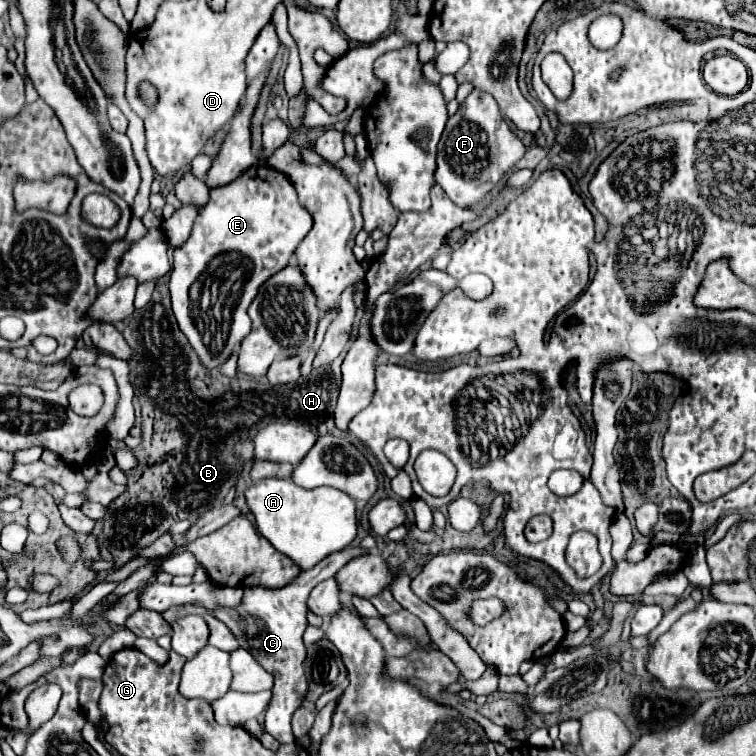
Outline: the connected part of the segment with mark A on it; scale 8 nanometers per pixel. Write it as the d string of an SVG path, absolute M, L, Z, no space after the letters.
M263 479L245 489L245 499L259 533L269 539L277 551L291 557L301 569L313 567L327 555L345 549L355 539L355 503L339 489L303 489L291 479Z

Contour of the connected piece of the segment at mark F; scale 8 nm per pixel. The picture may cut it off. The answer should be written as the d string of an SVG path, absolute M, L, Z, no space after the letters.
M473 89L457 113L449 117L441 135L435 173L437 185L441 185L447 197L459 207L473 207L521 157L523 143L505 123L495 99L481 89Z

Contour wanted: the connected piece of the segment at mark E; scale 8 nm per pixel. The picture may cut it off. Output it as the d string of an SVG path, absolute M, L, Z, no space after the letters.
M251 167L235 183L211 189L209 203L199 211L189 241L173 253L173 269L169 281L173 313L179 329L185 333L207 371L221 367L231 357L235 347L241 345L243 337L251 331L251 319L247 315L249 303L255 299L259 287L263 281L267 281L267 277L273 277L279 273L279 269L289 265L297 245L305 239L311 227L313 219L299 205L295 187L283 173L271 167Z

